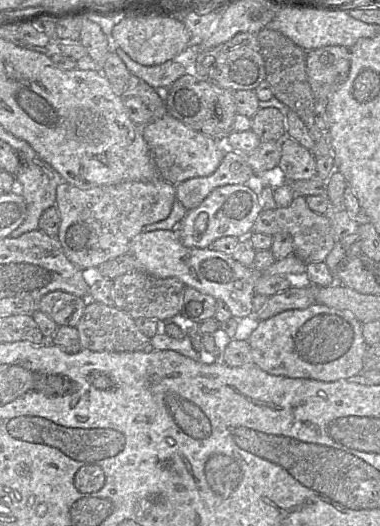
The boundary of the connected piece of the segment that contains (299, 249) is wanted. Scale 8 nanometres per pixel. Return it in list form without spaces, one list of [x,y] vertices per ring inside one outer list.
[[[295,196],[292,203],[286,208],[262,210],[254,223],[253,232],[271,236],[281,232],[288,233],[293,240],[294,255],[306,264],[325,262],[336,244],[329,216],[312,211],[304,196]]]

